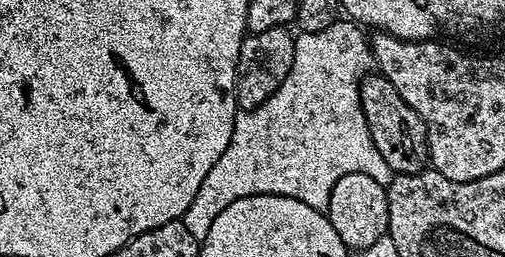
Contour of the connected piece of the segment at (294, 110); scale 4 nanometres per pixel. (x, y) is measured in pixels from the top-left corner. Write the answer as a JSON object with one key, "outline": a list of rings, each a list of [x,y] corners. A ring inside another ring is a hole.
{"outline":[[[338,20],[330,24],[330,28],[322,28],[322,32],[300,32],[295,35],[294,64],[290,64],[286,80],[278,84],[278,92],[274,92],[270,100],[258,104],[258,108],[253,110],[240,110],[237,113],[226,152],[218,156],[206,180],[202,180],[198,196],[194,196],[190,208],[186,208],[182,221],[190,236],[203,240],[206,232],[210,232],[210,224],[214,224],[214,220],[222,213],[222,208],[234,204],[234,200],[242,200],[242,196],[294,196],[294,200],[302,200],[302,204],[310,204],[310,208],[327,211],[330,192],[334,192],[334,184],[338,184],[342,176],[362,172],[366,176],[374,176],[378,184],[387,187],[394,175],[390,164],[382,160],[382,152],[374,148],[374,140],[360,103],[360,81],[374,66],[370,38],[363,32],[351,20]]]}

